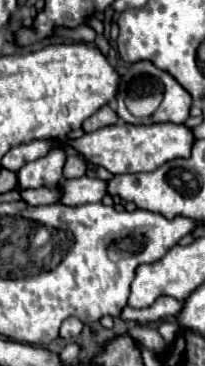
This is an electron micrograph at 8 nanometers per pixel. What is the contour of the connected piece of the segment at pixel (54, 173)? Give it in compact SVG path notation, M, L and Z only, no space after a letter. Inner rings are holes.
M55 148L47 156L25 164L17 172L17 184L21 190L41 188L41 186L55 186L61 182L61 172L65 164L65 150Z

